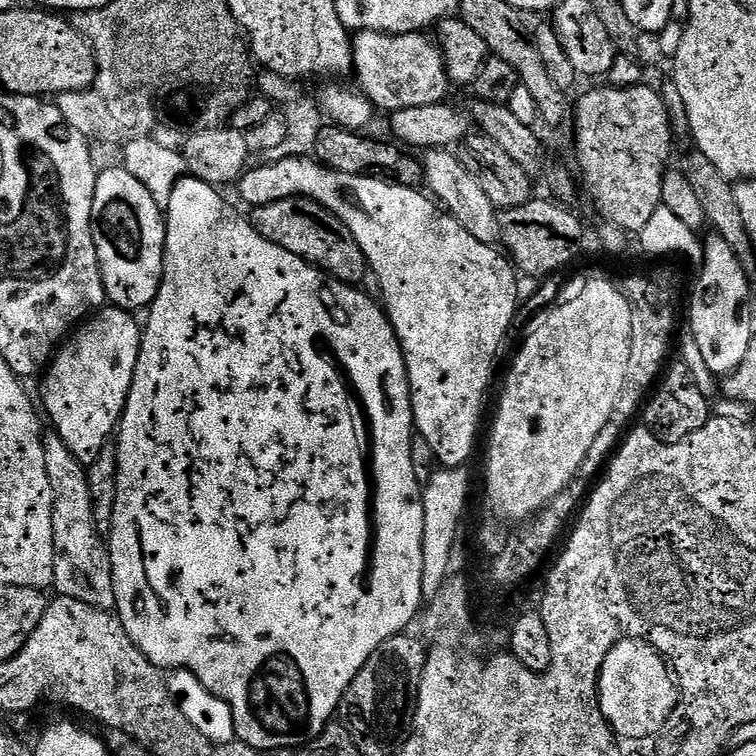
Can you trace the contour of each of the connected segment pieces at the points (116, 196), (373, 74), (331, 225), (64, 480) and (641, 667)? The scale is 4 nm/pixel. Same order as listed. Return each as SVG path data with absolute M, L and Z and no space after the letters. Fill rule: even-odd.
M123 166L108 168L96 177L94 202L92 203L92 237L94 250L98 254L100 273L104 279L104 295L115 307L133 314L147 309L156 300L160 283L164 277L164 247L168 225L161 205L154 202L150 190L127 172Z
M423 31L407 32L401 36L377 35L375 32L357 32L352 40L352 67L354 77L360 85L359 91L371 102L373 109L380 108L385 114L398 110L410 110L418 106L441 103L450 89L448 72L444 69L444 56L431 39L427 40Z
M301 196L286 198L269 204L258 204L251 209L250 223L253 230L262 234L274 246L290 250L298 258L319 268L332 280L343 280L345 284L355 285L356 279L366 272L366 261L358 242L346 230L346 226L336 216L331 216L321 204Z
M55 434L44 436L44 453L46 454L46 474L52 487L52 517L54 518L54 578L55 591L66 598L74 598L78 602L86 602L86 606L112 610L116 607L114 598L114 582L112 581L112 563L108 553L108 545L103 535L99 536L98 526L94 522L94 510L90 502L90 486L85 465L70 454L66 442Z
M612 642L606 652L602 652L592 682L592 708L600 726L612 722L626 736L660 736L650 732L666 718L672 702L674 690L662 664L650 650L640 644Z

